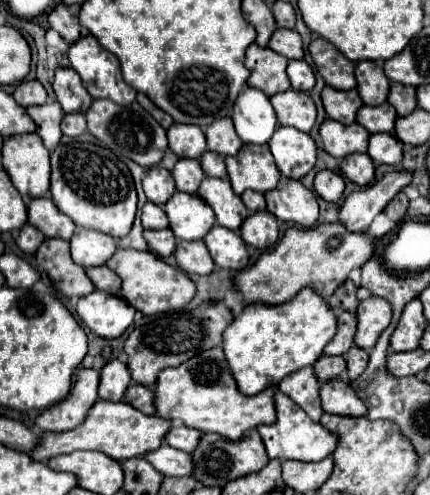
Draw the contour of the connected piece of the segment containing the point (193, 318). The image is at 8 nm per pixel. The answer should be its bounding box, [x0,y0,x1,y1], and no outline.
[125,302,233,388]

